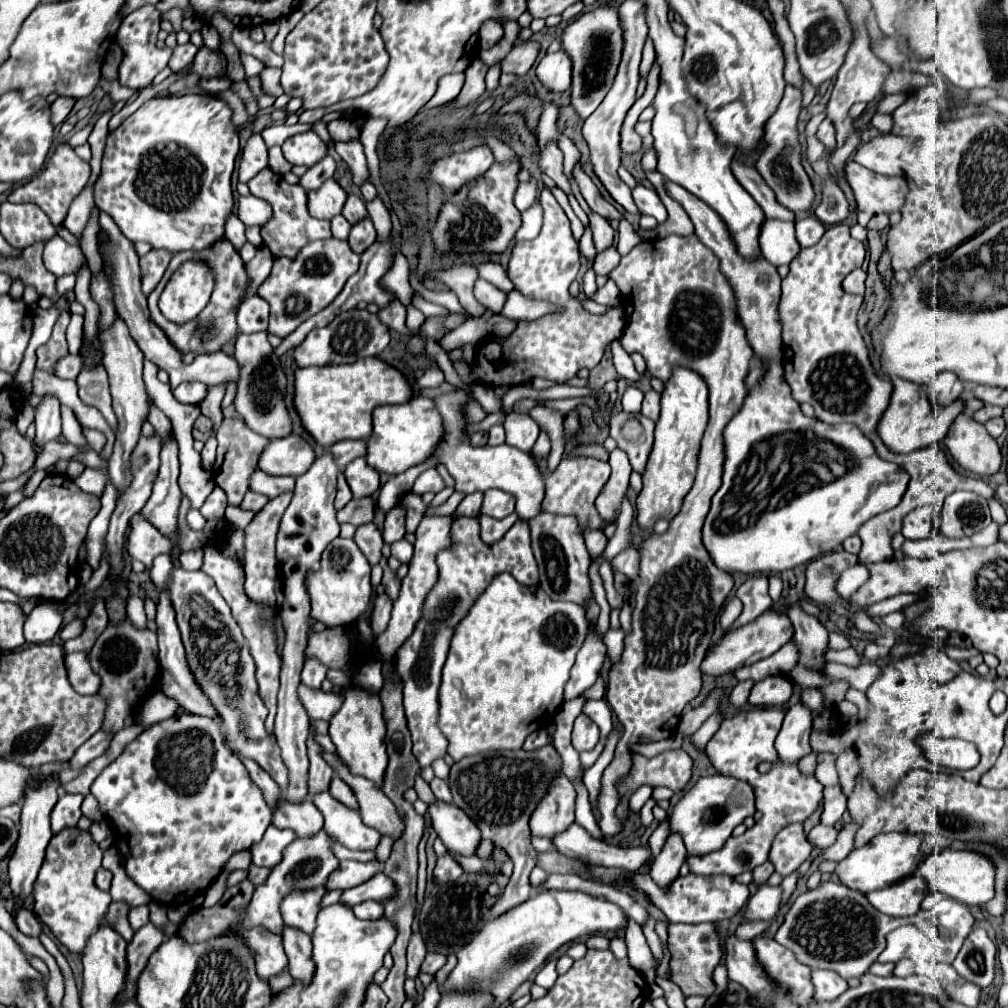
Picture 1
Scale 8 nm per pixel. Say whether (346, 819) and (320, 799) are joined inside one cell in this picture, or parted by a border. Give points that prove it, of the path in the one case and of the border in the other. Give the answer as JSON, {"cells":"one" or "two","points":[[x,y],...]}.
{"cells":"one","points":[[330,815]]}

